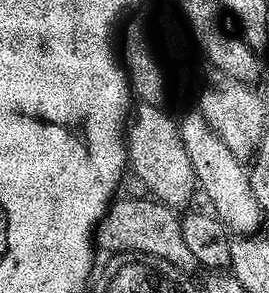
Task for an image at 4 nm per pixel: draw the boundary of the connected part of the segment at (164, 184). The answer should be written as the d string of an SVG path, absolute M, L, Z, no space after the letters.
M137 103L134 111L131 113L130 121L126 126L126 147L128 149L128 164L130 170L142 180L149 188L151 195L160 203L171 206L173 209L180 210L180 207L191 198L197 195L198 185L196 183L196 175L194 174L194 166L190 162L190 154L186 154L186 146L182 144L180 137L179 123L170 113L166 112L163 107L158 105L150 105L146 103Z

